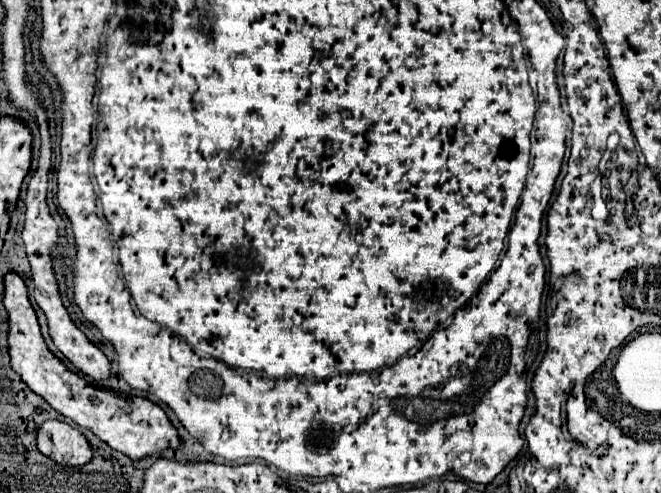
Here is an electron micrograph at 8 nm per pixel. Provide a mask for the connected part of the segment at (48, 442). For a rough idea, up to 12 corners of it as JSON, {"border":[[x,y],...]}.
{"border":[[47,420],[37,448],[63,466],[93,460],[89,440],[67,422]]}

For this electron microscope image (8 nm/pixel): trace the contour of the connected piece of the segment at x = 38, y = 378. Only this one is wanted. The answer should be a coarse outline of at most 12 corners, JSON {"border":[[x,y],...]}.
{"border":[[5,276],[13,370],[131,460],[183,440],[155,402],[85,384],[45,344],[21,276]]}

